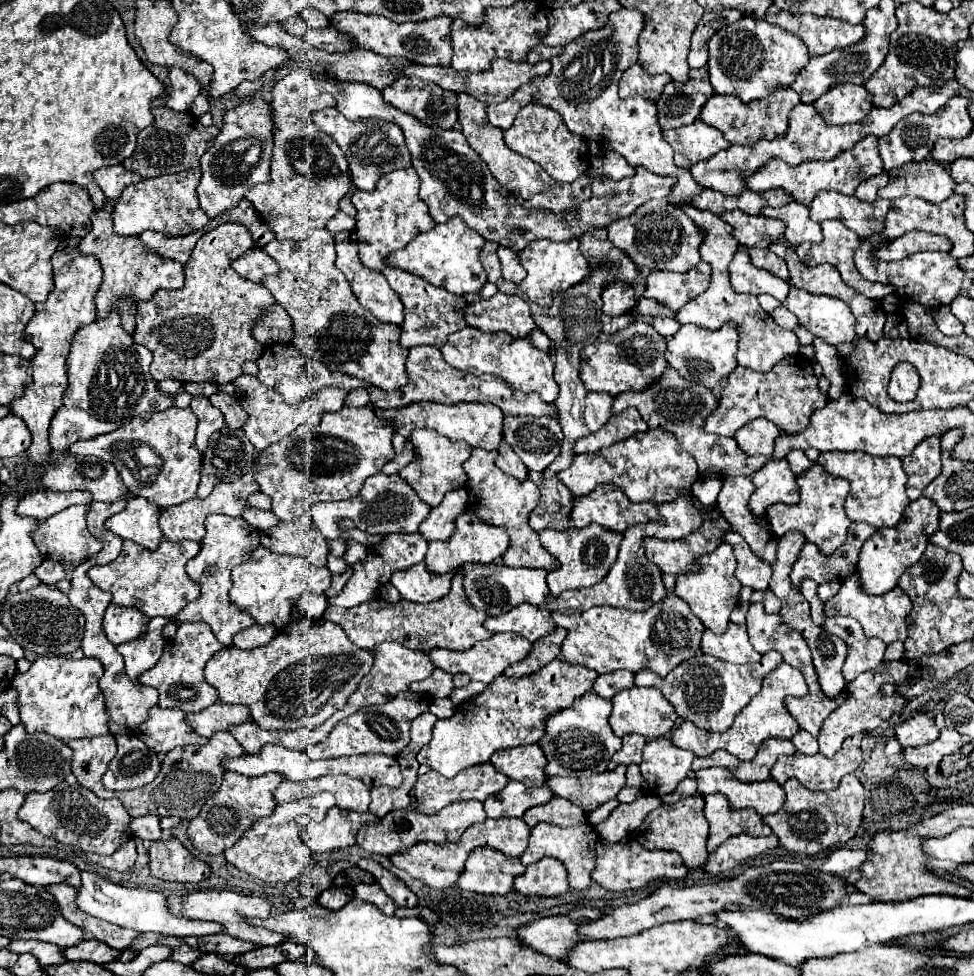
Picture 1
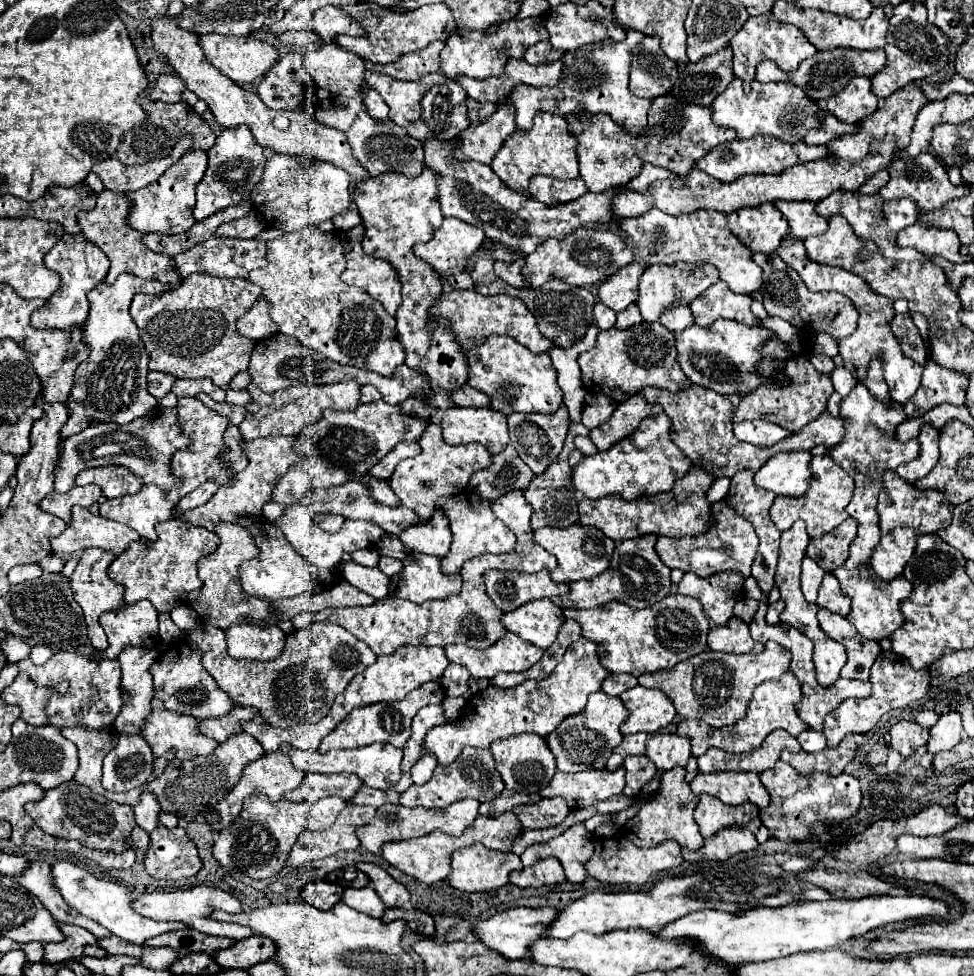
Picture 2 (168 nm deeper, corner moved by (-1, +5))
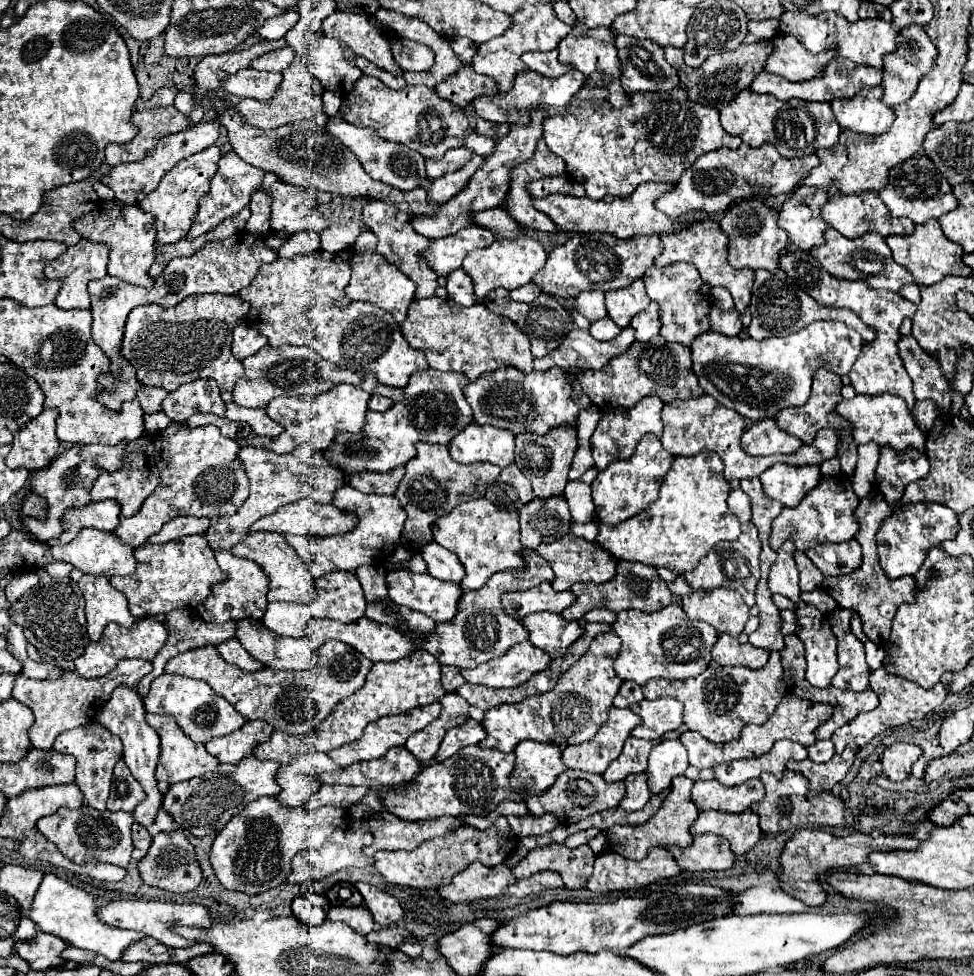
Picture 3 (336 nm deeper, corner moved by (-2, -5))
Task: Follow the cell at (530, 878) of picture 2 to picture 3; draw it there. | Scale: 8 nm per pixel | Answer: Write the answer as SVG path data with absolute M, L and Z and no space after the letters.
M541 871L537 875L531 875L527 879L521 879L513 885L507 887L507 891L515 897L527 897L527 895L533 895L533 893L541 893L545 889L557 889L557 887L563 887L563 881L561 881L561 875L559 873L553 873L553 871Z

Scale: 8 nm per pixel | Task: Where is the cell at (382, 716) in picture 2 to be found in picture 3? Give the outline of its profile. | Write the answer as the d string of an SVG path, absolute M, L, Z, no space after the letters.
M433 703L433 707L417 707L405 715L397 715L397 717L391 715L385 719L377 719L377 721L369 723L369 727L365 727L365 735L361 739L357 739L357 743L349 743L345 747L339 747L337 751L329 751L329 757L343 767L377 759L377 757L385 755L385 751L389 751L391 747L401 747L409 739L409 735L427 727L431 721L435 721L439 717L439 713L441 713L441 703Z

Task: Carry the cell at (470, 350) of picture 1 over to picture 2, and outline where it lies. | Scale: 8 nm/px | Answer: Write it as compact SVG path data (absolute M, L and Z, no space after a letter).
M490 335L484 343L478 343L470 349L464 349L464 357L470 367L470 379L468 383L488 395L492 395L492 409L500 409L502 413L554 413L562 405L562 391L556 383L556 369L552 365L552 359L548 353L532 353L528 347L520 345L516 339L506 335Z

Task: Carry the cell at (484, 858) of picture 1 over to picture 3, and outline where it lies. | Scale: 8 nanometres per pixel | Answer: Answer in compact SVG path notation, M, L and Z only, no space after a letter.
M473 863L465 871L457 873L449 885L439 887L437 891L451 903L471 903L475 899L497 897L515 881L517 879L507 865L485 867L481 863Z

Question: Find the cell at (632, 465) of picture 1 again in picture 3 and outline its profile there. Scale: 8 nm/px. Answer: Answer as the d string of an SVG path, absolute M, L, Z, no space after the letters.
M645 435L645 439L641 439L631 459L621 463L611 463L607 469L599 471L597 479L591 485L597 519L605 525L617 525L637 515L641 509L647 507L647 503L653 503L659 497L659 487L665 473L671 467L671 461L673 455L669 455L663 449L661 441L655 435Z

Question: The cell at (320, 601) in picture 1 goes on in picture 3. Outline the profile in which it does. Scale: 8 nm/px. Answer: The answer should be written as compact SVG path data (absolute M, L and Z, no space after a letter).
M217 551L215 557L217 557L219 567L227 573L227 581L213 587L211 595L197 605L197 615L201 619L205 619L207 623L241 621L245 617L263 619L263 615L267 611L267 597L265 595L267 595L267 583L269 583L265 571L249 559L237 559L235 555L231 555L231 551Z

